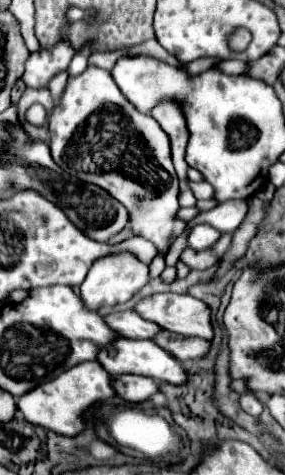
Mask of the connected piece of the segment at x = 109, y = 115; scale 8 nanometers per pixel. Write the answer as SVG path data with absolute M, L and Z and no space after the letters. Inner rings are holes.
M87 67L81 75L67 79L67 85L59 103L49 113L49 135L51 135L49 149L51 149L53 161L61 169L65 169L69 175L83 179L85 183L97 183L117 201L121 201L129 211L129 225L137 235L153 241L159 251L167 251L169 237L181 235L185 221L175 219L175 213L179 211L179 203L177 203L179 179L171 163L169 137L149 115L143 115L141 111L137 111L121 95L109 71L99 67Z

